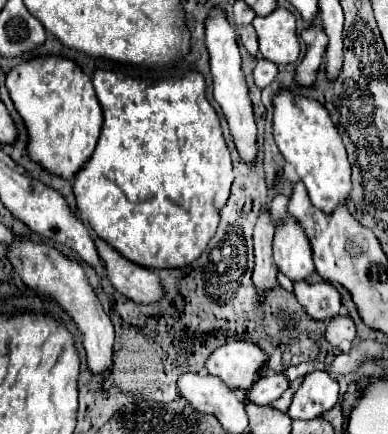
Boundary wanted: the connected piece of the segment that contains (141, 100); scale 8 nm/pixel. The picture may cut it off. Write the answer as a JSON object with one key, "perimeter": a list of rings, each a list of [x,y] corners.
{"perimeter":[[[97,70],[93,74],[95,94],[97,94],[99,104],[103,108],[103,128],[101,128],[101,136],[99,136],[99,142],[97,142],[97,148],[95,148],[91,160],[83,166],[83,170],[77,172],[75,182],[73,182],[73,192],[75,192],[75,200],[77,200],[77,210],[79,210],[77,216],[81,218],[81,222],[89,224],[91,232],[95,236],[99,236],[101,240],[105,240],[121,256],[125,256],[127,260],[131,260],[143,268],[149,268],[149,270],[183,268],[203,254],[209,240],[215,236],[215,230],[219,224],[219,210],[225,206],[225,202],[229,198],[231,182],[233,182],[231,156],[229,156],[229,150],[225,146],[225,138],[221,132],[219,118],[205,98],[205,80],[197,72],[182,71],[164,72],[165,74],[162,76],[146,72],[127,74],[123,70]]]}

